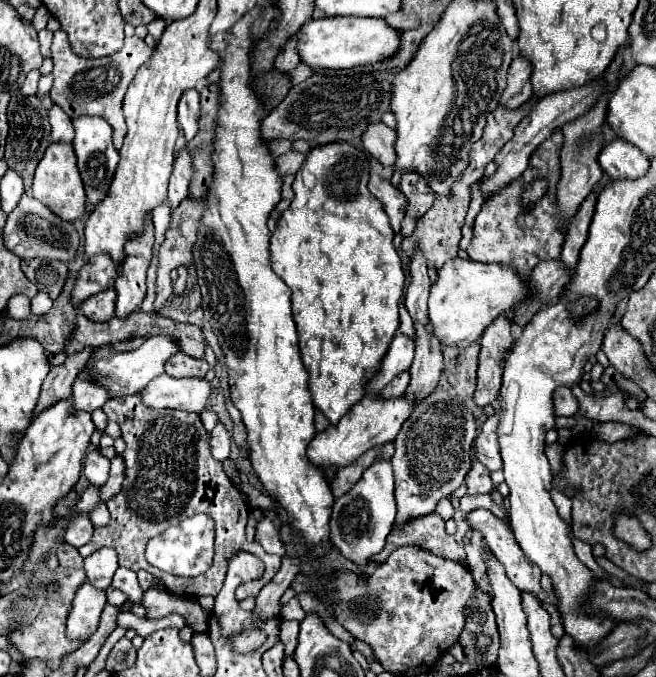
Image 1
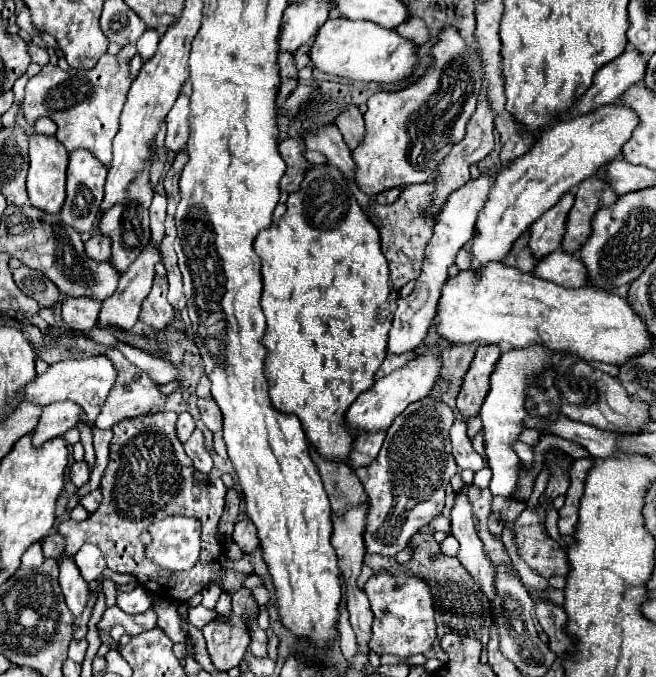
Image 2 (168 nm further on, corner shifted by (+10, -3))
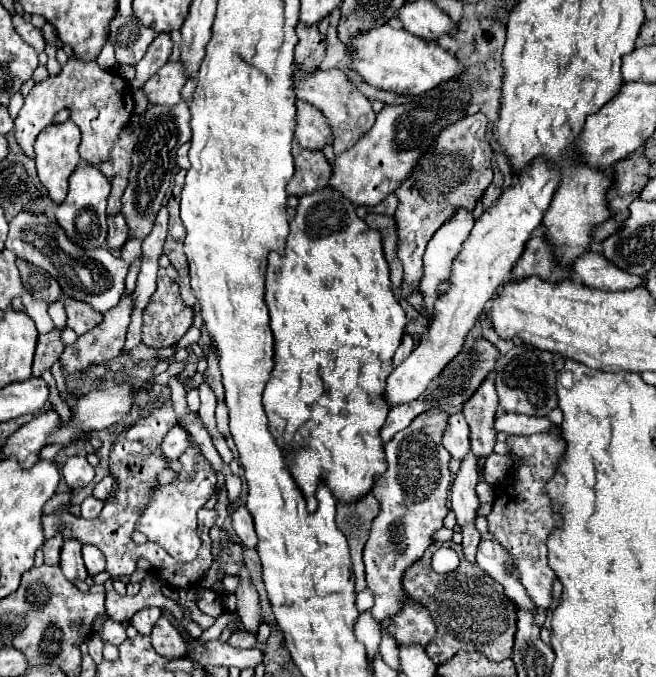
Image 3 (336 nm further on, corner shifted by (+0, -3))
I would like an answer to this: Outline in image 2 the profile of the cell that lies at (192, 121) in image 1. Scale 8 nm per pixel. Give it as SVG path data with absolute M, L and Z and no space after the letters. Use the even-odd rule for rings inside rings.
M180 94L176 104L166 116L166 148L172 152L180 152L186 148L186 140L190 136L190 98Z

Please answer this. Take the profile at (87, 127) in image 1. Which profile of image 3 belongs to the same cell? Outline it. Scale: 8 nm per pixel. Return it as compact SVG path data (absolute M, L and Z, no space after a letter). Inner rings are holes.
M80 164L76 168L76 172L70 176L70 188L68 188L66 200L54 208L54 218L58 220L58 224L62 226L66 236L74 244L78 244L82 250L100 248L106 242L106 230L108 230L108 226L106 226L106 196L108 194L110 194L110 184L108 184L106 176L102 176L102 172L94 166Z

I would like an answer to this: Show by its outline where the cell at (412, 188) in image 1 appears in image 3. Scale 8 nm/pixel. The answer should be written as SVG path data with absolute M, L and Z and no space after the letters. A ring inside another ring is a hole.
M390 194L386 200L382 200L382 204L368 208L368 212L374 212L374 214L388 214L388 216L392 216L392 214L396 212L396 206L398 206L398 198L396 198L394 194Z

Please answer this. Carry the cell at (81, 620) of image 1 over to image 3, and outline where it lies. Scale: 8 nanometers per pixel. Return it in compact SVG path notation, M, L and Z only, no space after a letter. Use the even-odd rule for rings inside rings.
M66 538L60 550L60 568L64 572L64 576L72 582L72 580L86 580L88 572L86 566L82 564L82 554L80 554L80 540L76 538Z

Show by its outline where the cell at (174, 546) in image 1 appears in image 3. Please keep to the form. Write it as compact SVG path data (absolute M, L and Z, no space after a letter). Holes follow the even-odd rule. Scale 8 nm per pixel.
M188 448L178 460L182 462L178 478L166 486L158 486L150 494L150 502L140 514L134 530L142 532L150 542L156 542L162 548L166 548L166 552L178 562L190 562L196 558L196 552L202 546L202 540L196 532L196 514L214 494L216 472L212 470L210 462L202 456L202 452L196 448Z

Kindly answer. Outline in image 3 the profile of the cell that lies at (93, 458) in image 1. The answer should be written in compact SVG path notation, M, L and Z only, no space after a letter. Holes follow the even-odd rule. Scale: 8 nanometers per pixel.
M70 456L62 466L62 478L70 488L82 488L92 482L94 468L88 464L86 456Z

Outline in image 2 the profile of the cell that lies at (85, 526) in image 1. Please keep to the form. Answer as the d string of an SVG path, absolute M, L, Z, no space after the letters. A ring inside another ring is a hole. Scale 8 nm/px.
M50 532L42 540L42 550L46 558L60 558L64 554L64 546L66 546L66 540L60 532Z

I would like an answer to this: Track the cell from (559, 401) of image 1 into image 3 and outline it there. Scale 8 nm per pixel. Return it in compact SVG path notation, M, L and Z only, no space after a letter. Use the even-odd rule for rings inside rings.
M516 344L496 364L496 392L504 412L516 412L526 416L546 416L558 406L556 402L556 372L552 354L534 348L532 344Z

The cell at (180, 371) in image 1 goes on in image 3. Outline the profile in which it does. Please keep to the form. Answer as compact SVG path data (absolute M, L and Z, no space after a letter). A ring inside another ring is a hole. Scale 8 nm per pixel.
M62 300L52 302L52 304L48 306L48 314L50 314L50 318L54 320L54 324L56 324L58 328L66 328L66 312L64 312Z

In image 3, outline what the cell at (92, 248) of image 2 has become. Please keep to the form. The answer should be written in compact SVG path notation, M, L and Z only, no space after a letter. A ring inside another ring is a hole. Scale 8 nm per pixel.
M118 212L114 216L108 216L108 238L106 238L106 246L110 250L120 250L122 244L128 240L128 224L124 220L124 216Z

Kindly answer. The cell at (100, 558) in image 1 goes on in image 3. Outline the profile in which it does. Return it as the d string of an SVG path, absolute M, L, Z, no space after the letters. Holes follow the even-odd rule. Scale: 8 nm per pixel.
M90 544L82 546L82 558L84 558L84 566L90 576L94 576L106 568L106 558L102 556L102 552L98 552L98 548L94 548Z

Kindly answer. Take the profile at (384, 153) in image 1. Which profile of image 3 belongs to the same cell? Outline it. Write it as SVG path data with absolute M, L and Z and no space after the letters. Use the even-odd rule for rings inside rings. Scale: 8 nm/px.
M316 68L314 72L294 70L294 92L296 92L298 100L310 102L318 110L322 110L322 114L328 120L328 124L332 128L332 134L334 134L334 144L332 144L334 154L340 154L346 148L352 148L360 140L360 136L366 134L374 124L376 114L372 112L370 100L338 68L330 68L330 70Z

